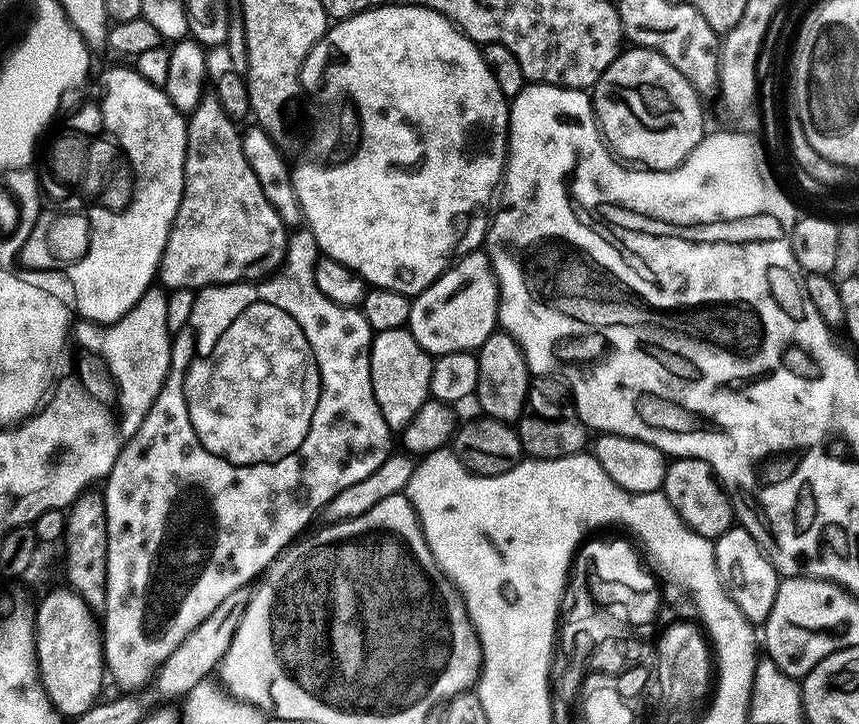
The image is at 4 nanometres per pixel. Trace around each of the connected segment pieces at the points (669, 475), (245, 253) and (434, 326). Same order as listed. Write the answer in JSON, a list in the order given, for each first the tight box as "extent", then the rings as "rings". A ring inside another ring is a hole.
[{"extent":[662,456,733,542],"rings":[[[693,456],[673,459],[666,470],[662,491],[685,526],[702,538],[714,542],[733,527],[733,497],[726,491],[725,485],[716,479],[715,472],[706,462],[696,460]]]},{"extent":[159,94,290,290],"rings":[[[215,94],[205,95],[186,123],[188,156],[184,160],[184,193],[160,259],[159,283],[168,290],[215,288],[243,281],[244,271],[263,256],[268,256],[269,262],[275,266],[283,265],[290,236],[287,231],[284,233],[284,224],[256,177],[257,169],[246,158],[242,132],[236,129],[239,128],[237,123],[225,114]]]},{"extent":[407,251,498,358],"rings":[[[487,251],[461,255],[424,292],[412,300],[407,329],[435,358],[455,352],[475,353],[498,328],[498,285]]]}]

